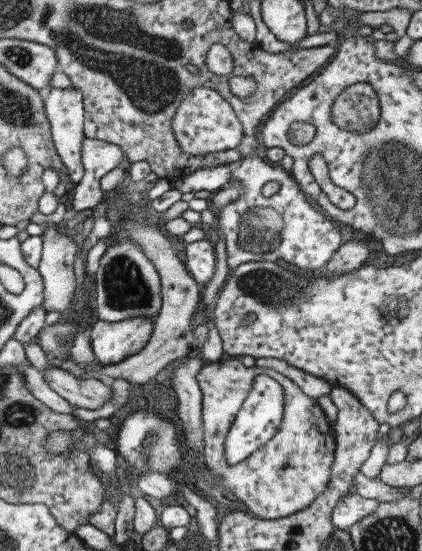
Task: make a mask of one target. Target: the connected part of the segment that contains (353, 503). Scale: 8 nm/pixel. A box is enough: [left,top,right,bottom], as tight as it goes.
[332,493,380,530]

